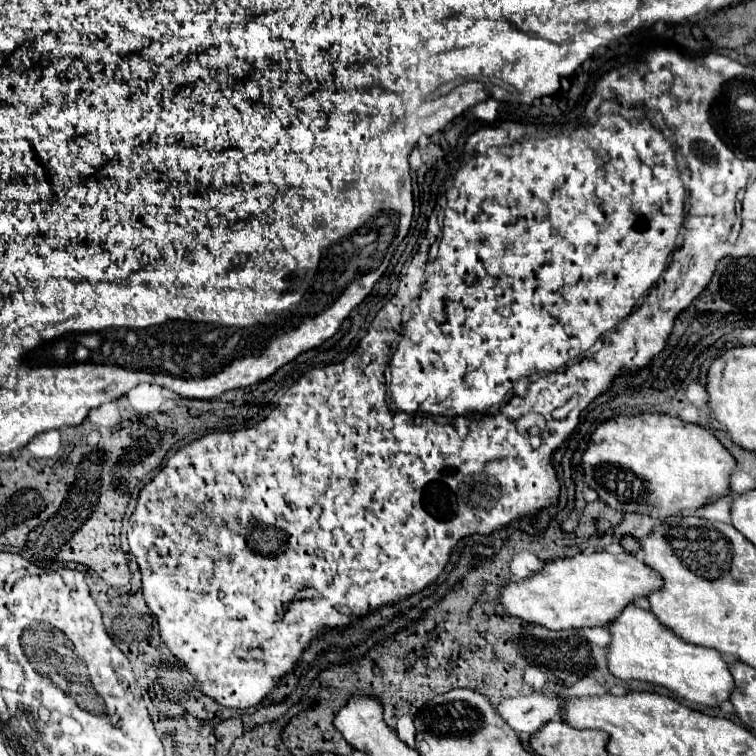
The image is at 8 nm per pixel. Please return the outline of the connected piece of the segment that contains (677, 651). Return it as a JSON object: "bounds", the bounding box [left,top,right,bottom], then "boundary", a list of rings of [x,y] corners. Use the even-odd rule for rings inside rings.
{"bounds":[607,604,733,706],"boundary":[[[627,604],[623,612],[607,624],[607,628],[611,634],[611,644],[607,646],[607,668],[615,678],[645,680],[671,690],[679,698],[705,706],[717,706],[729,698],[733,676],[729,674],[723,656],[713,648],[683,644],[671,630],[661,626],[651,612]]]}

